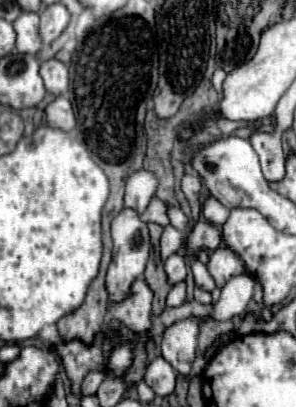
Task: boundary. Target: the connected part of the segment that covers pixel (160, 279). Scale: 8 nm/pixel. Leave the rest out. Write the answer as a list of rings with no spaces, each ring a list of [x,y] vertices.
[[[148,223],[148,229],[150,229],[150,235],[152,235],[152,253],[150,253],[150,259],[146,263],[144,277],[146,277],[148,287],[154,293],[152,313],[160,315],[166,309],[166,295],[170,293],[172,285],[168,283],[168,277],[164,273],[164,265],[162,265],[160,255],[158,255],[158,241],[160,241],[160,235],[162,235],[162,227],[156,225],[156,223]]]

